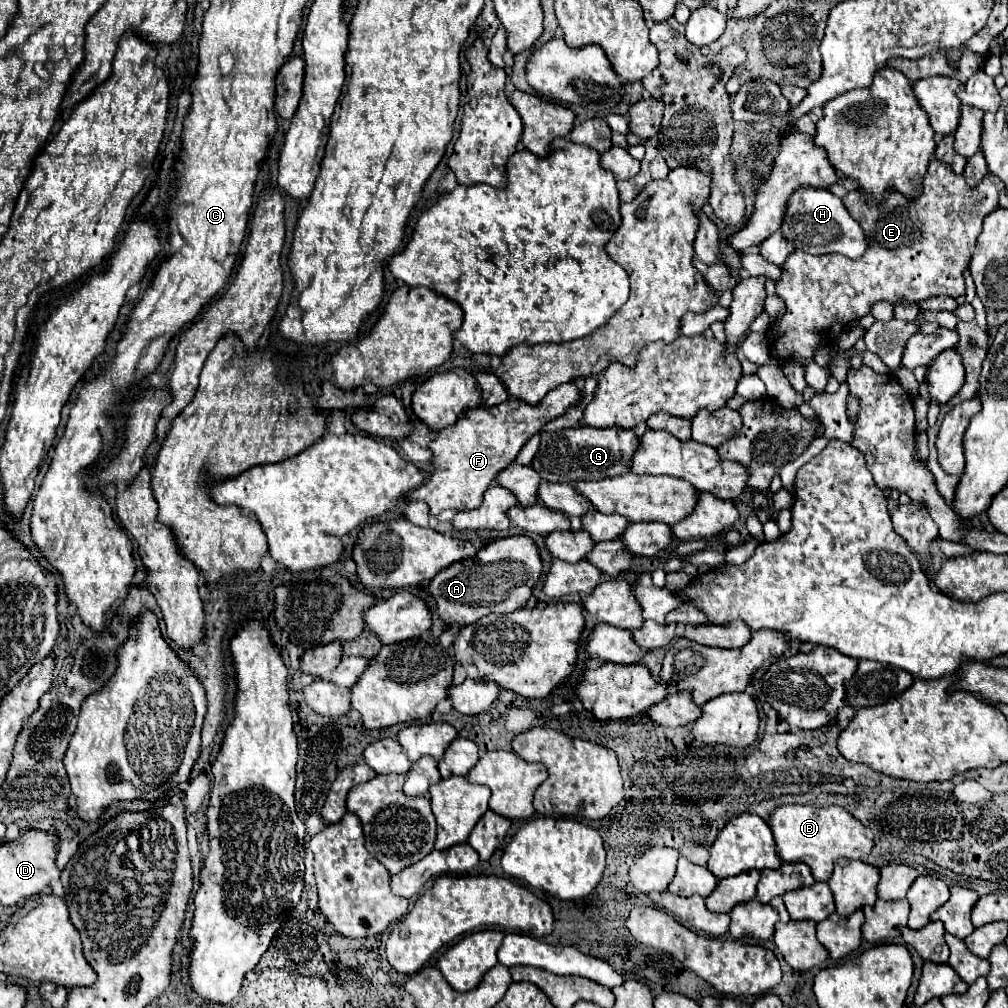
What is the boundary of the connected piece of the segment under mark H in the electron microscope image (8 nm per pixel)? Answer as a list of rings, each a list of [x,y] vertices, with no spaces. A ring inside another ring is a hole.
[[[800,188],[788,200],[788,212],[782,224],[782,234],[794,242],[796,248],[808,254],[832,254],[838,252],[846,258],[860,258],[866,250],[866,238],[860,224],[848,214],[842,200],[828,190]]]

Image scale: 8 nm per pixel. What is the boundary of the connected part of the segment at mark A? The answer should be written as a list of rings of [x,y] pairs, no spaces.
[[[528,536],[498,538],[478,550],[476,558],[468,558],[438,572],[428,586],[436,598],[438,614],[446,624],[466,626],[486,614],[508,614],[524,608],[542,574],[542,556]]]

